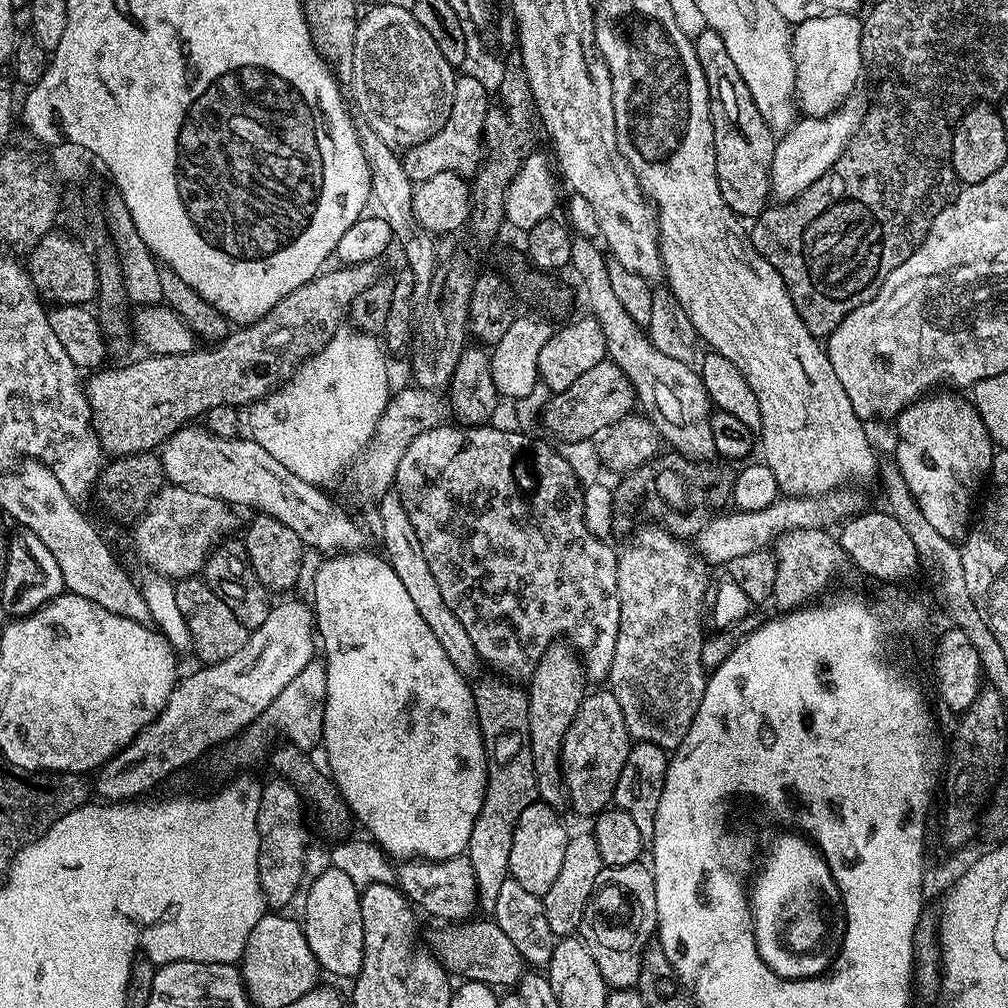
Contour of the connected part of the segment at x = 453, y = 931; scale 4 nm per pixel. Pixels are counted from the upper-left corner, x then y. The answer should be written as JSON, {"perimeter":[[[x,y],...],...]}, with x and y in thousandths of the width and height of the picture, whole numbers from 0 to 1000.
{"perimeter":[[[491,912],[471,913],[438,920],[440,922],[429,929],[428,943],[440,957],[440,963],[449,969],[460,968],[456,970],[470,976],[483,976],[492,982],[507,981],[516,975],[522,963],[522,954],[518,946],[514,946],[510,935],[506,935],[506,931],[498,927]]]}

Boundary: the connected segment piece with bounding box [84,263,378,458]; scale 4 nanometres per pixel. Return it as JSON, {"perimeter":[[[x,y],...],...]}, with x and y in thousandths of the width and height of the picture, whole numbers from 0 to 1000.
{"perimeter":[[[347,262],[333,264],[330,270],[318,269],[308,280],[296,284],[272,308],[264,311],[259,317],[244,321],[227,328],[224,336],[213,343],[206,343],[203,349],[191,347],[185,351],[153,353],[143,351],[140,357],[127,361],[124,365],[102,364],[90,370],[83,381],[83,390],[87,393],[87,402],[91,408],[91,423],[95,434],[99,436],[100,445],[108,453],[128,452],[138,448],[150,448],[158,445],[163,438],[178,425],[184,424],[193,413],[201,414],[212,405],[227,403],[249,403],[273,389],[282,378],[287,377],[302,358],[313,349],[319,347],[327,339],[331,330],[338,328],[337,321],[346,313],[349,297],[359,288],[363,288],[375,277],[374,263]]]}

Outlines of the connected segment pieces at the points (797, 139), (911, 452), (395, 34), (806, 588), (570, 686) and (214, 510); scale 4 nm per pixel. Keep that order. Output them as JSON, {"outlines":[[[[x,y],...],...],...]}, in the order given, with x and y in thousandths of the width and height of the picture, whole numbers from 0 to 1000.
{"outlines":[[[[846,93],[837,99],[832,108],[821,115],[798,115],[791,118],[781,131],[771,138],[766,162],[766,189],[765,193],[774,200],[791,198],[797,190],[815,173],[831,161],[831,157],[845,140],[845,134],[851,129],[859,110],[859,99]]],[[[933,387],[928,391],[918,392],[897,406],[887,418],[889,424],[887,455],[889,461],[893,463],[895,474],[899,474],[899,482],[903,482],[903,490],[909,495],[911,506],[915,506],[915,514],[920,514],[923,522],[927,522],[927,526],[931,526],[935,534],[945,538],[955,537],[960,531],[962,517],[965,515],[964,495],[967,494],[972,479],[974,484],[978,473],[983,469],[986,451],[984,433],[978,427],[968,402],[963,396],[956,394],[955,397],[952,393],[955,392],[944,387]]],[[[377,4],[356,17],[349,47],[350,71],[347,76],[349,95],[361,114],[360,122],[388,145],[404,149],[431,134],[441,121],[447,107],[447,95],[453,72],[440,57],[438,50],[423,34],[421,27],[409,17],[408,11],[397,4]]],[[[793,524],[777,528],[768,537],[770,568],[765,594],[770,595],[771,604],[797,603],[810,591],[839,560],[839,553],[833,545],[833,537],[824,527],[815,524]]],[[[563,638],[547,639],[532,658],[532,664],[523,680],[524,711],[526,712],[526,744],[532,761],[534,790],[541,798],[555,799],[558,794],[558,762],[556,745],[562,732],[562,724],[571,711],[581,689],[581,668],[576,652]]],[[[164,482],[159,485],[158,490],[151,496],[147,507],[134,517],[131,528],[131,540],[139,551],[141,559],[154,570],[165,571],[172,576],[190,573],[202,563],[202,557],[208,549],[219,539],[218,536],[234,520],[234,512],[229,503],[216,494],[208,494],[204,490],[189,488],[184,484]]]]}

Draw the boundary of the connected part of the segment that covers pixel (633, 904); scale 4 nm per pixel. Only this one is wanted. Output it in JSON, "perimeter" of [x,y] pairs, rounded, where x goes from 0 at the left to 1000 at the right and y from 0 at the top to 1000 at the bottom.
{"perimeter":[[[638,856],[600,861],[583,893],[573,922],[574,932],[585,942],[604,981],[630,981],[637,959],[638,942],[652,928],[651,880],[646,860]]]}

